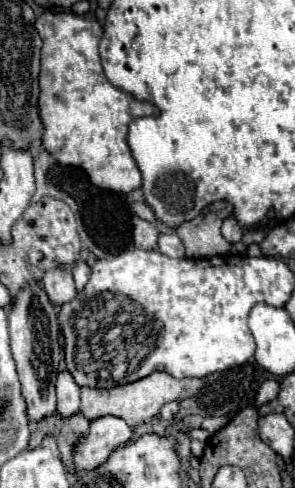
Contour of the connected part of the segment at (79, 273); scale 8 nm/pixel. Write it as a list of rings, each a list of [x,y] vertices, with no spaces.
[[[80,261],[74,265],[73,279],[78,292],[85,287],[85,284],[89,279],[89,272],[90,267],[84,261]]]

